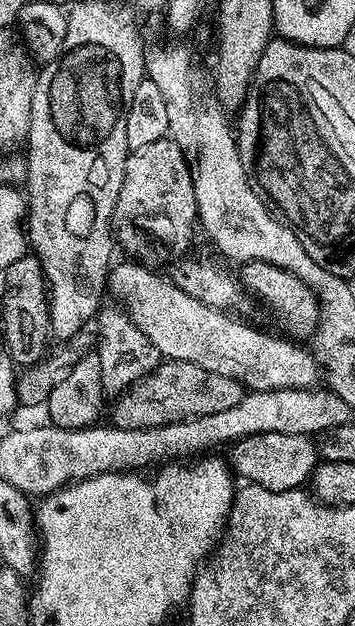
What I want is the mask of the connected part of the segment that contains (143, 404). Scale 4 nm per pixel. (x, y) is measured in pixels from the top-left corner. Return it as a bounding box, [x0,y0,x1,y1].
[111,359,243,429]

